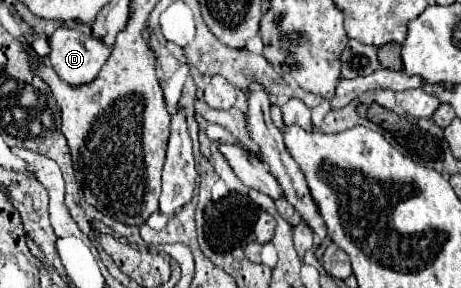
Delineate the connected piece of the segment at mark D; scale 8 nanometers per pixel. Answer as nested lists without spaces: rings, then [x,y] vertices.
[[[57,28],[49,38],[49,46],[49,64],[63,82],[75,88],[93,82],[111,56],[111,48],[103,40],[71,28]]]

